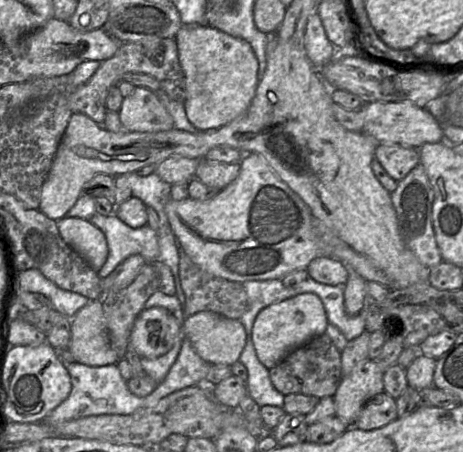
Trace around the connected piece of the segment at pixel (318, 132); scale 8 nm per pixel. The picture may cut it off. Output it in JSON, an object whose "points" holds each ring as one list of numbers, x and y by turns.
{"points":[[277,32,267,35,269,35,266,48,267,66,249,108,231,123,218,129,197,133,176,128,159,132,123,130,114,133,99,126,85,114,73,113,43,183,38,210,48,218,58,221,64,218,76,203,84,184,97,174,116,177,126,173,136,173,147,165,157,165,169,157,205,159,212,148,230,146,240,152,259,153,264,156,275,174,304,200,314,217,322,220,356,252,371,259,387,274,393,285,390,289,404,289,417,283,429,282,430,268,423,265,406,246,391,193,374,174,372,162,376,159,375,150,379,142,363,132,346,129,336,120,332,108,334,101,331,89,309,60,305,48,282,43,278,39]]}

